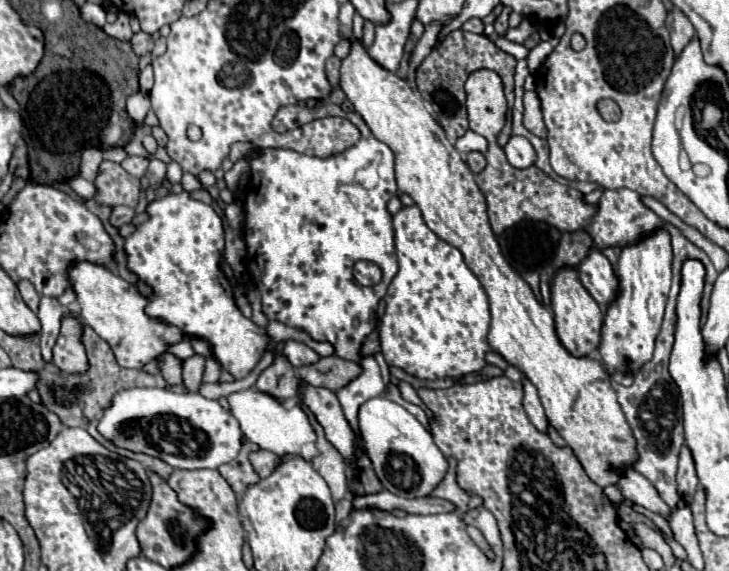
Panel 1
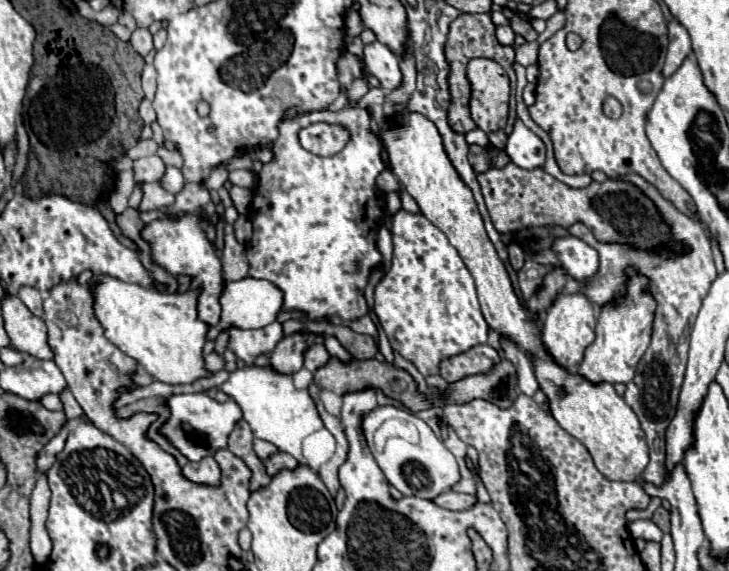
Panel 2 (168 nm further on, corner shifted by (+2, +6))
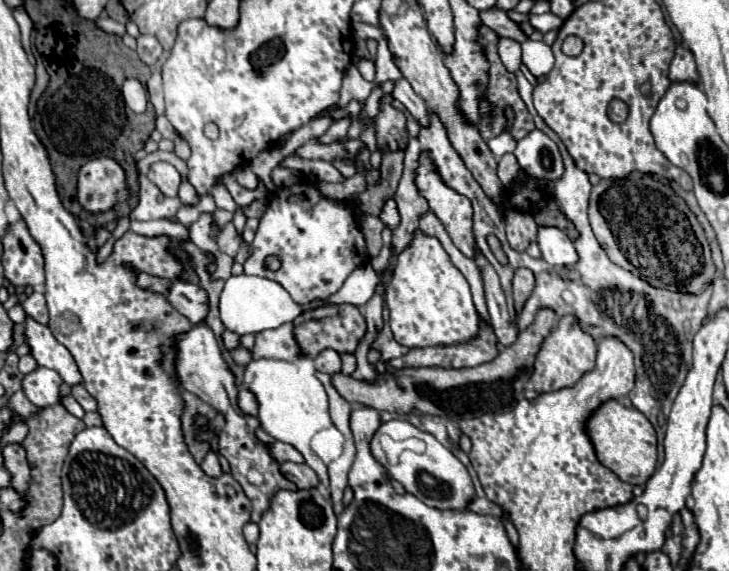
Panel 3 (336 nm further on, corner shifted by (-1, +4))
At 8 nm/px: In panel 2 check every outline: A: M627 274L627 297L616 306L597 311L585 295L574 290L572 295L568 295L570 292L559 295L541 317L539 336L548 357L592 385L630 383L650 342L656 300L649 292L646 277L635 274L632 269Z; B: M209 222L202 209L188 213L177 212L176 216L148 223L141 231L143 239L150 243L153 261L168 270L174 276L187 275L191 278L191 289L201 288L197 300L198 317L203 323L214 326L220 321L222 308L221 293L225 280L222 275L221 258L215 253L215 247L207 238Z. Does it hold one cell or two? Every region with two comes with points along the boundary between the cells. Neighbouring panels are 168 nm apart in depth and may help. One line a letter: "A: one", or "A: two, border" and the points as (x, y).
A: two, border (597, 311), (593, 340), (583, 352), (582, 359), (569, 370)
B: one

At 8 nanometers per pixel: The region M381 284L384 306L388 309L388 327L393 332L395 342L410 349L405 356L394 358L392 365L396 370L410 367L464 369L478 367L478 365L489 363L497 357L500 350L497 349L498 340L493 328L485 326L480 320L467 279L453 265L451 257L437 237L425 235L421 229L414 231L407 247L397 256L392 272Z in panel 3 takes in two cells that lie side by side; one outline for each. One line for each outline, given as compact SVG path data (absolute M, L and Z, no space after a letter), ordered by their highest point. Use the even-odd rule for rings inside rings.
M421 229L414 231L407 247L397 256L392 272L381 284L384 306L388 309L388 327L399 345L408 349L453 346L467 343L479 335L481 320L475 310L470 285L463 273L453 265L451 257L437 237L425 235Z
M480 322L479 335L467 343L453 346L423 347L410 349L405 356L394 358L393 367L425 368L444 367L445 369L464 369L478 367L483 363L489 363L500 352L497 349L498 340L492 326L485 326Z

